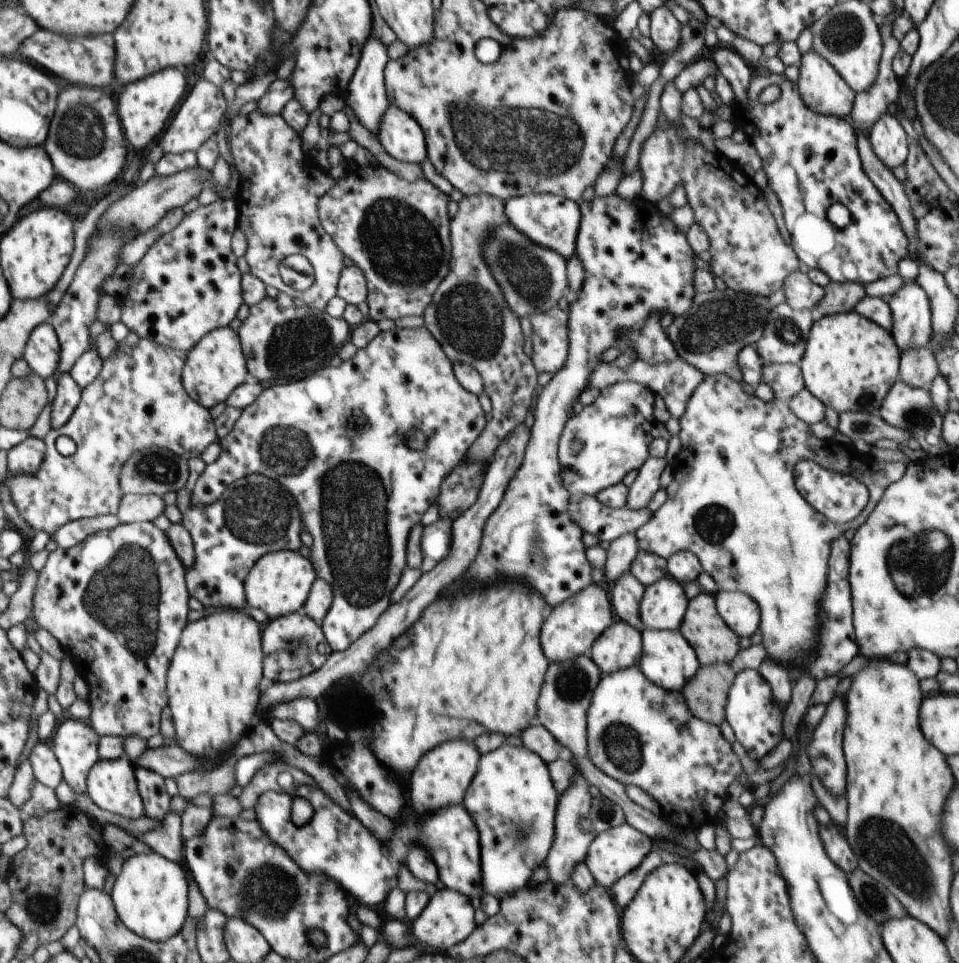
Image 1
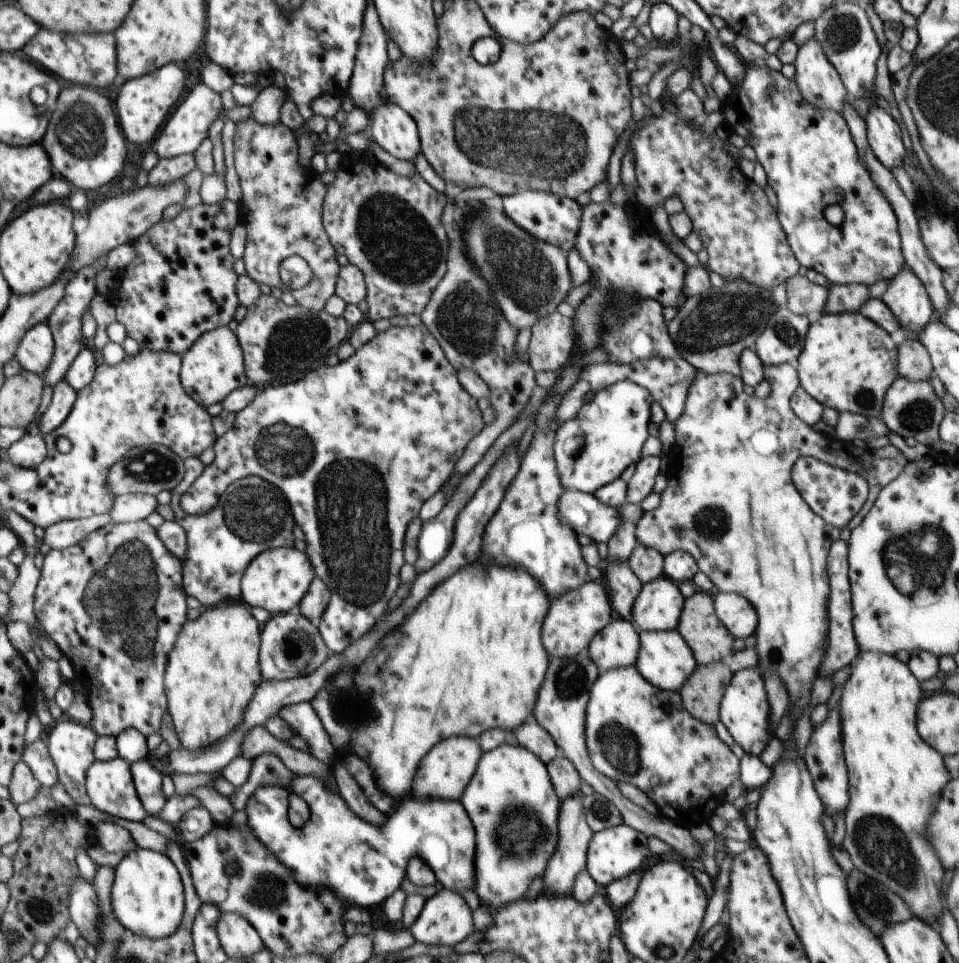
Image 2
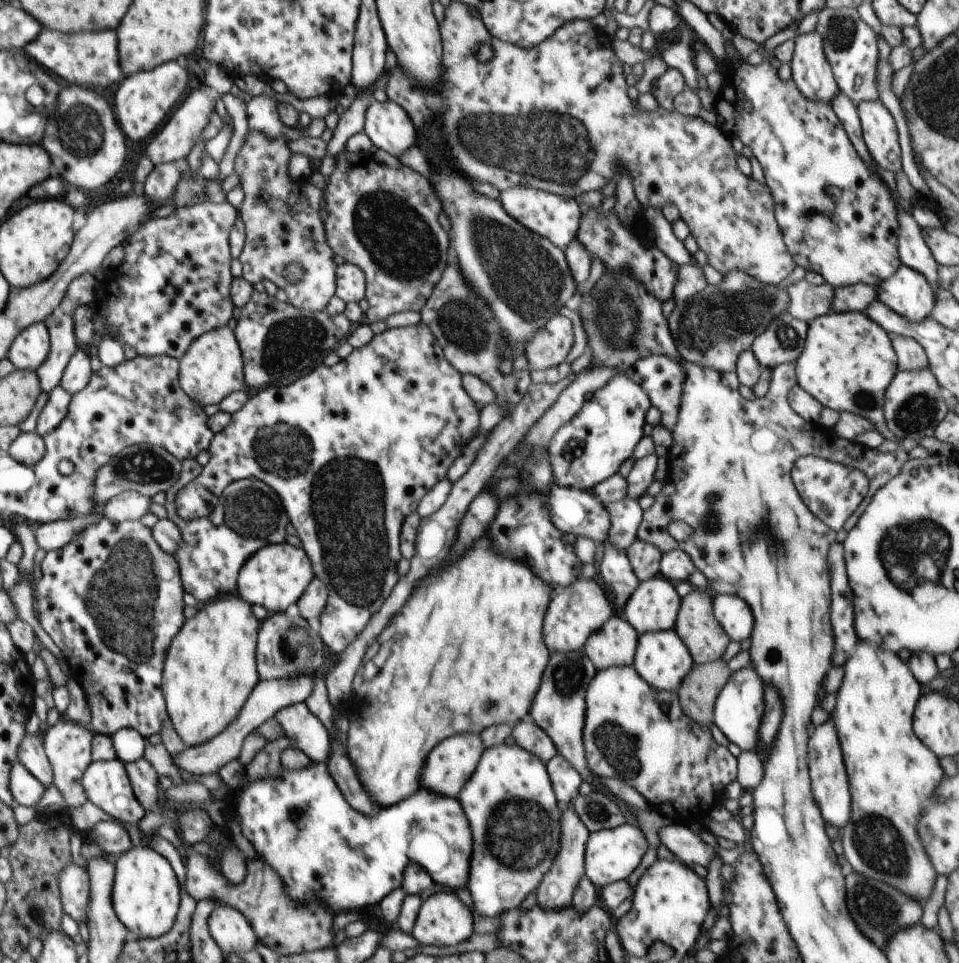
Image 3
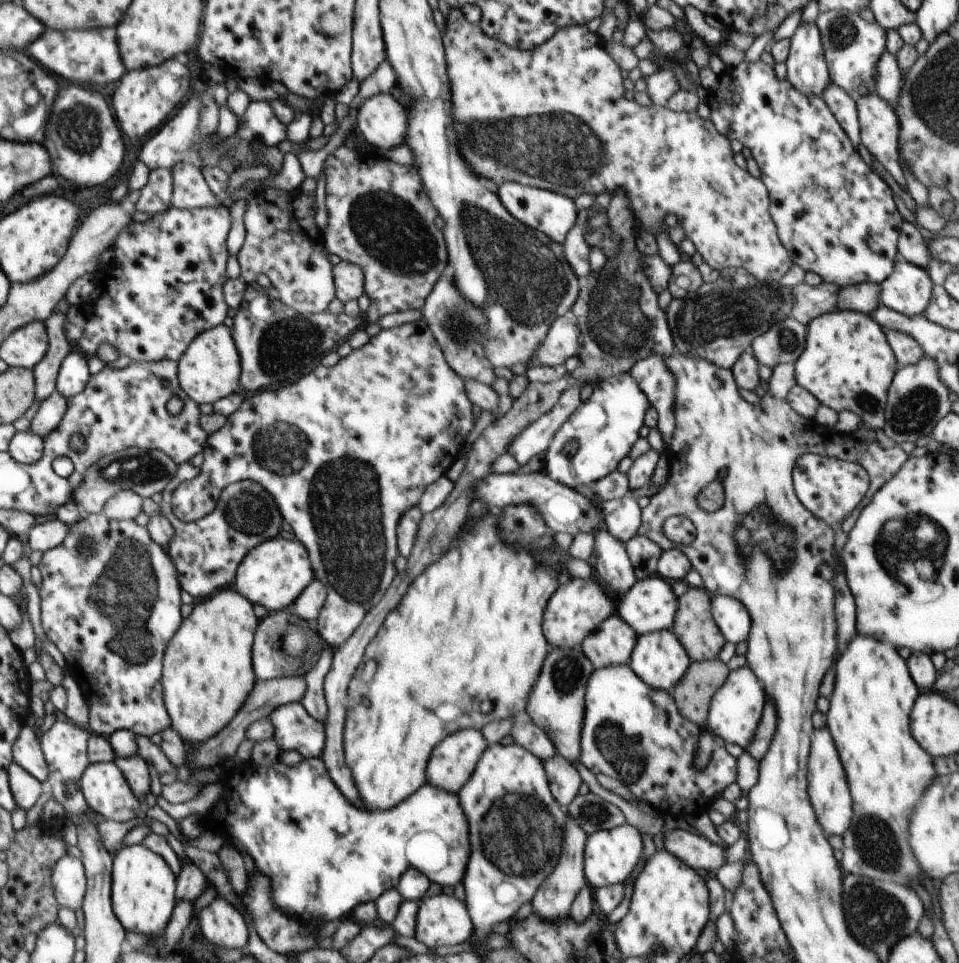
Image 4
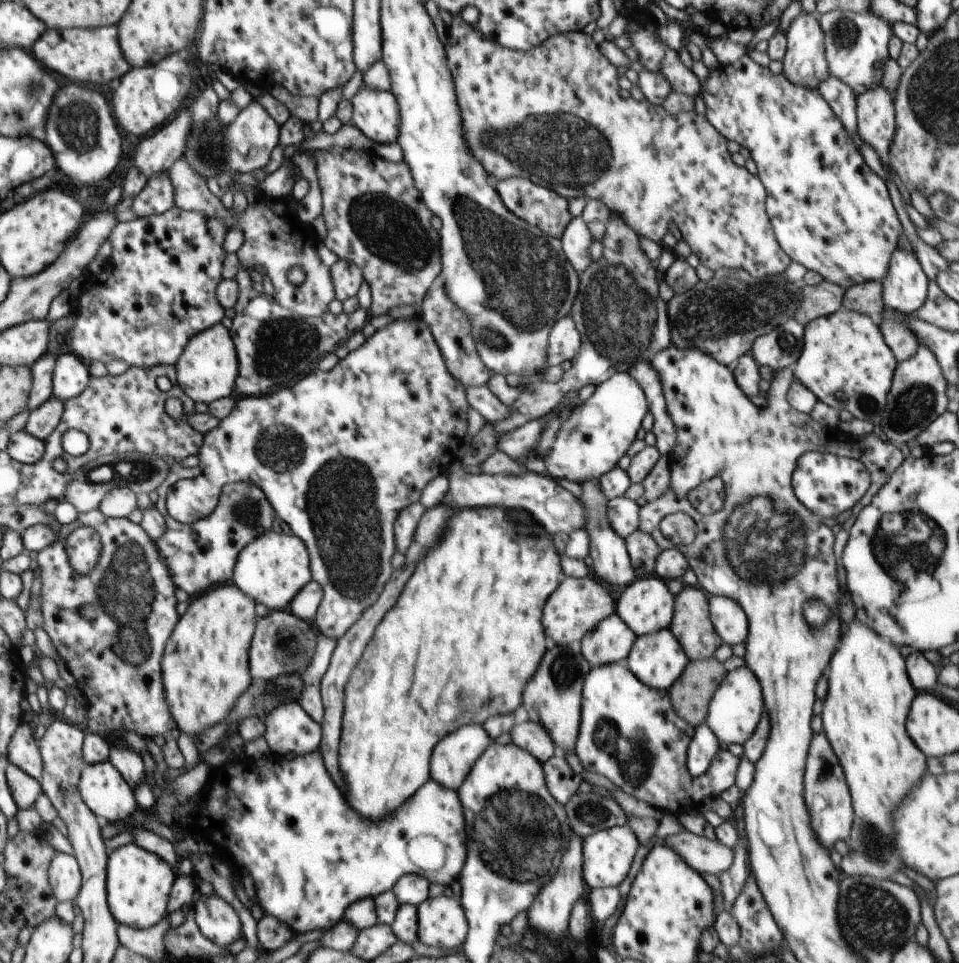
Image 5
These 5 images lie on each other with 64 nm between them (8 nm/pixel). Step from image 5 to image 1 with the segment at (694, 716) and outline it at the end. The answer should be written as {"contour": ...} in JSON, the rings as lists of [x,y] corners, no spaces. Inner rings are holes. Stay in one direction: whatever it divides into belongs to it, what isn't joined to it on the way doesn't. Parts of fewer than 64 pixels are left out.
{"contour":[[[729,663],[701,665],[681,690],[690,712],[704,722],[724,722],[727,696],[737,674]]]}

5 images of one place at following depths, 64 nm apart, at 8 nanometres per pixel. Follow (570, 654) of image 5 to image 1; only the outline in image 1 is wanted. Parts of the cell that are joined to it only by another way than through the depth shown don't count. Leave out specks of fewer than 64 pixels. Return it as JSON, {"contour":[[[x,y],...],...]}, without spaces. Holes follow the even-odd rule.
{"contour":[[[580,655],[566,661],[550,663],[545,674],[544,684],[537,700],[537,716],[562,746],[566,754],[572,754],[574,764],[592,786],[599,788],[602,795],[615,802],[624,811],[627,824],[653,839],[660,836],[668,842],[676,842],[676,829],[666,818],[656,816],[649,810],[632,802],[625,791],[625,785],[604,774],[589,757],[587,751],[587,710],[593,692],[600,682],[602,672],[588,655]]]}

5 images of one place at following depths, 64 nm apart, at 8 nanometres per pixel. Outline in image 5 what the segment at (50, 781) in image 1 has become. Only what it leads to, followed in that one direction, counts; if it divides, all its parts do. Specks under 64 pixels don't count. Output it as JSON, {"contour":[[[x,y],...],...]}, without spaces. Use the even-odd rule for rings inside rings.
{"contour":[[[26,723],[16,730],[8,751],[10,760],[20,770],[43,782],[43,760],[34,739],[33,724]]]}

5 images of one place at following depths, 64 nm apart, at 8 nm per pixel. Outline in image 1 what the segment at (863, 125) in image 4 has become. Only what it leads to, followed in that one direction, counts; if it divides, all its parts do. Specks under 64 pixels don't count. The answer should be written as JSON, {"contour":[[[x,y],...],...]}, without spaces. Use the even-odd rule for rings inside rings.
{"contour":[[[886,113],[877,119],[868,138],[874,154],[888,168],[902,166],[906,162],[911,139],[893,113]]]}

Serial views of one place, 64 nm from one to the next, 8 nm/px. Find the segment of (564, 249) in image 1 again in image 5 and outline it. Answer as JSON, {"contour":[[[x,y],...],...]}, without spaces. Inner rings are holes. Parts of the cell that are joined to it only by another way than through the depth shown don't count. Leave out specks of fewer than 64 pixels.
{"contour":[[[514,176],[500,180],[497,184],[496,192],[498,192],[504,206],[510,212],[513,212],[518,218],[528,222],[528,224],[536,225],[548,236],[559,239],[574,218],[569,211],[569,199],[560,196],[549,188],[538,186],[525,178]]]}

